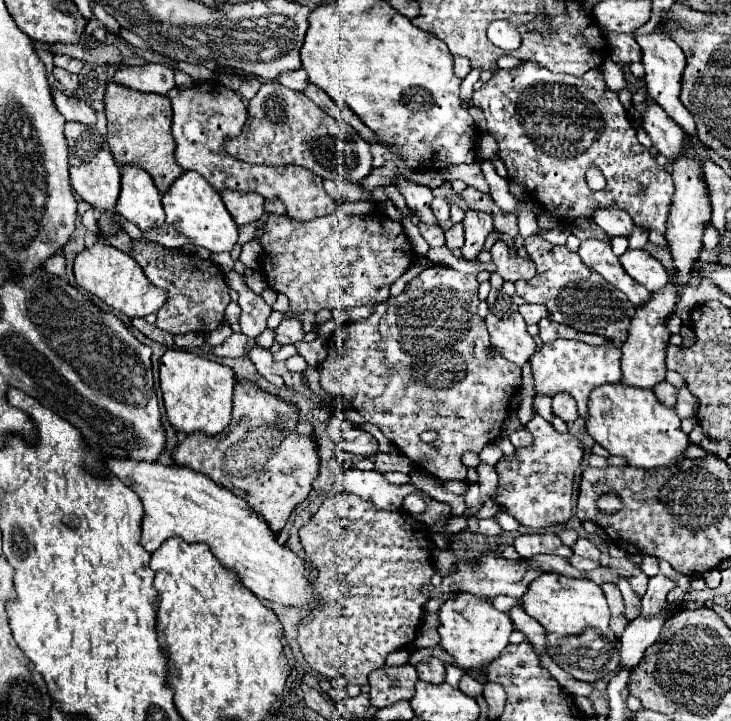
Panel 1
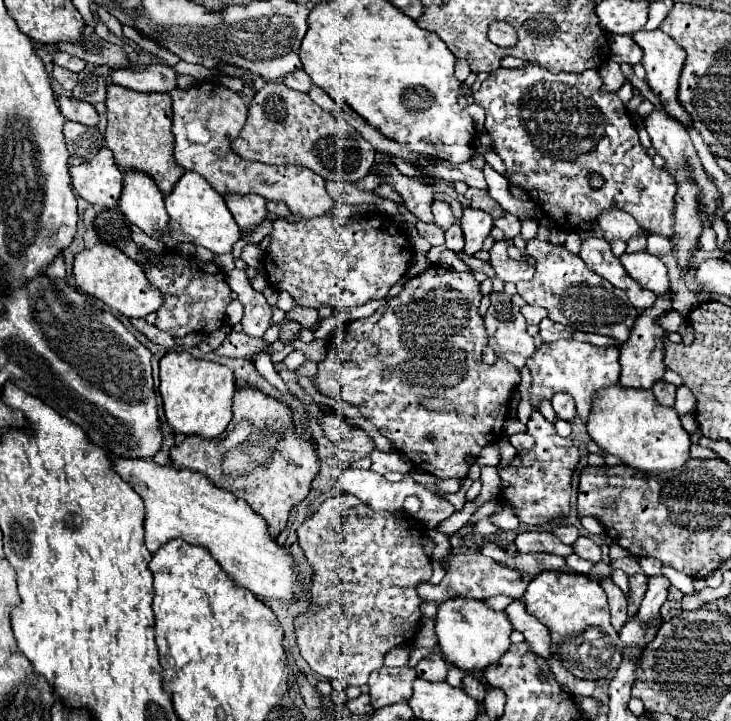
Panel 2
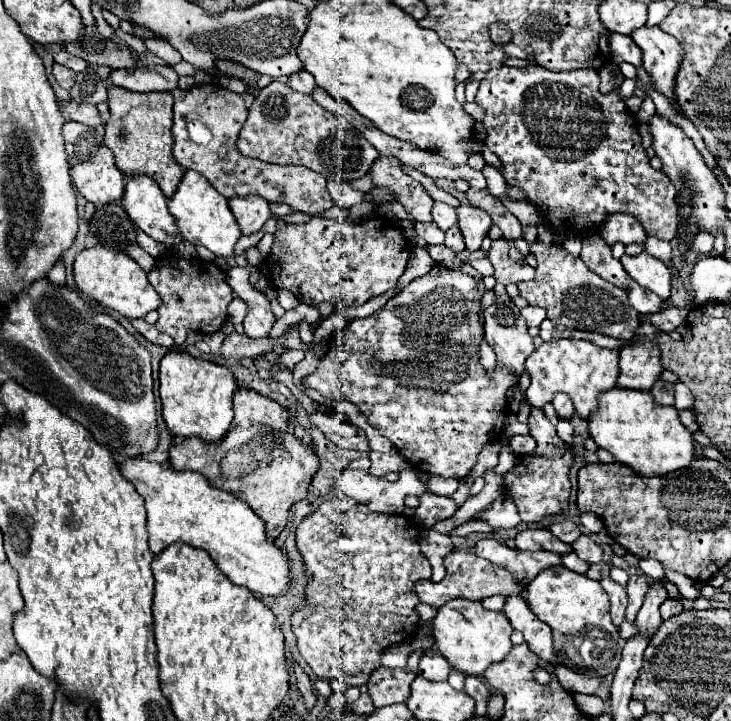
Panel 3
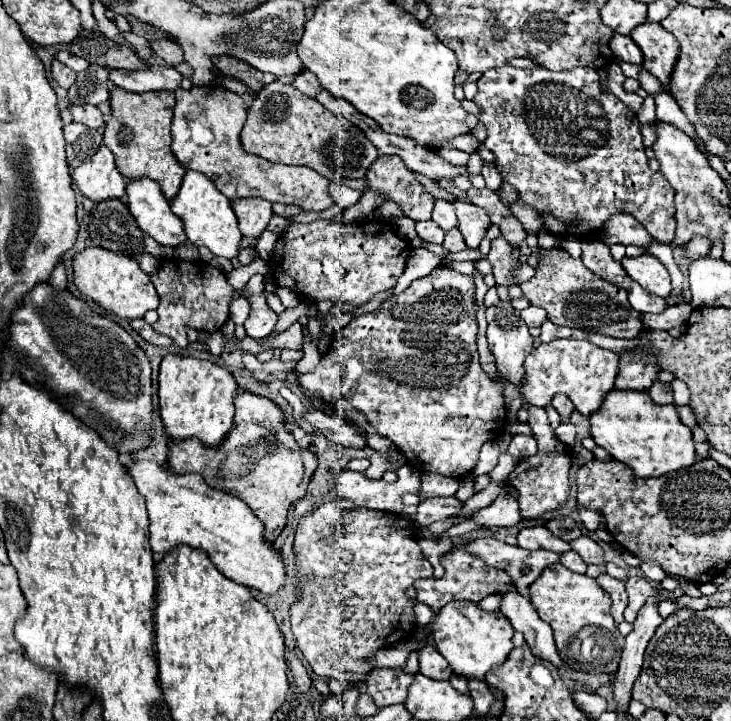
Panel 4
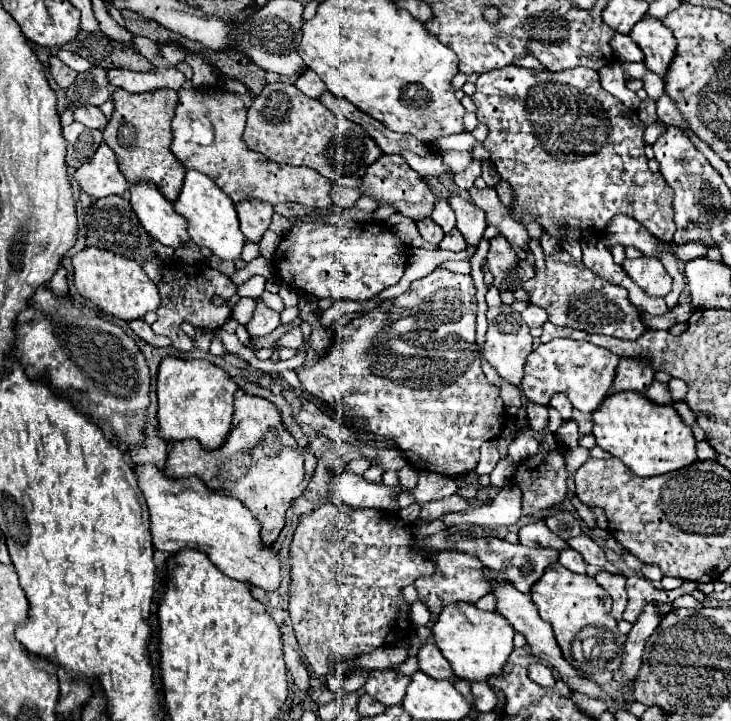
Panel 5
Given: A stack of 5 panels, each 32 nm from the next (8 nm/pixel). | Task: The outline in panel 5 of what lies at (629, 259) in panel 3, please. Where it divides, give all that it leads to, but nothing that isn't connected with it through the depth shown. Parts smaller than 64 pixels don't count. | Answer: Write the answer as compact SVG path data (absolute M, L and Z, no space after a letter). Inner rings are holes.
M636 258L624 260L622 268L626 274L648 294L648 296L666 296L672 288L672 278L668 276L666 268L658 258Z

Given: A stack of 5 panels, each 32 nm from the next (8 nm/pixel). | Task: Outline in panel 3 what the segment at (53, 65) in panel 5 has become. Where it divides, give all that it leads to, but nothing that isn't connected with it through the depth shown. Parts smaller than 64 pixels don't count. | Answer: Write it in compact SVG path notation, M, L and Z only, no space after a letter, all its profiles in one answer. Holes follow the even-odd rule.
M54 64L52 76L54 76L54 78L56 78L56 82L58 82L62 88L66 88L66 90L70 90L70 88L72 88L72 84L76 82L76 74L74 74L72 70L68 70L68 68L64 68L64 66L60 66L60 64Z

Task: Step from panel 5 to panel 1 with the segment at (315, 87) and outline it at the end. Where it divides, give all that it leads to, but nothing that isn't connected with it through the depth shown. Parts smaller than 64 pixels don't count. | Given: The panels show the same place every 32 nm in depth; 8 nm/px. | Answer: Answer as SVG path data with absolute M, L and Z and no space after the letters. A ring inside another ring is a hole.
M304 68L292 70L292 72L282 72L276 80L278 80L282 86L290 88L290 90L304 90L304 88L308 86L308 76L306 76Z

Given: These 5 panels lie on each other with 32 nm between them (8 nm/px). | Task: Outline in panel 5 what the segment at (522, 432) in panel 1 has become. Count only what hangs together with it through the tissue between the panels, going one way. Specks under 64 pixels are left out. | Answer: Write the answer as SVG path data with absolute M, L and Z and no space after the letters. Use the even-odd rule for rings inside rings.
M518 434L514 438L514 442L508 446L508 454L512 456L514 462L520 462L520 460L526 460L528 456L534 456L538 452L538 440L534 436L528 436L528 434Z

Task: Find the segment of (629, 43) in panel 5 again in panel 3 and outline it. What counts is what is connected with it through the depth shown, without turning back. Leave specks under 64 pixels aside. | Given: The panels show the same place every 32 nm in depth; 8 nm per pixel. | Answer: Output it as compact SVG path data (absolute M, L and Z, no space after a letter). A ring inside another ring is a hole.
M610 34L610 52L612 52L612 62L616 64L620 62L628 62L634 66L642 64L642 52L630 36Z

